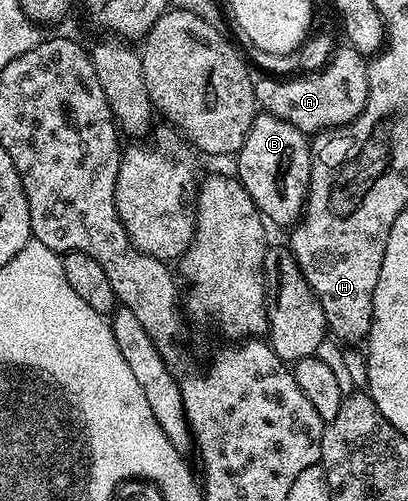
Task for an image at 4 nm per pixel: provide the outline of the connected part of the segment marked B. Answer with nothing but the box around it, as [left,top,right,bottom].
[235,111,312,226]

